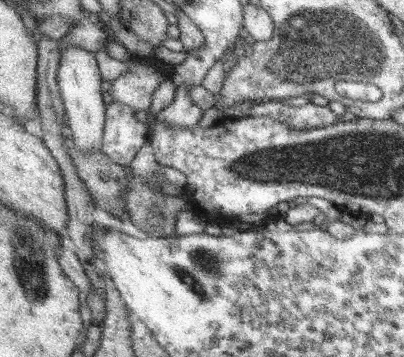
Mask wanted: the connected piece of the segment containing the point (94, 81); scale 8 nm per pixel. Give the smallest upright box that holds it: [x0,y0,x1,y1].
[56,45,108,153]

